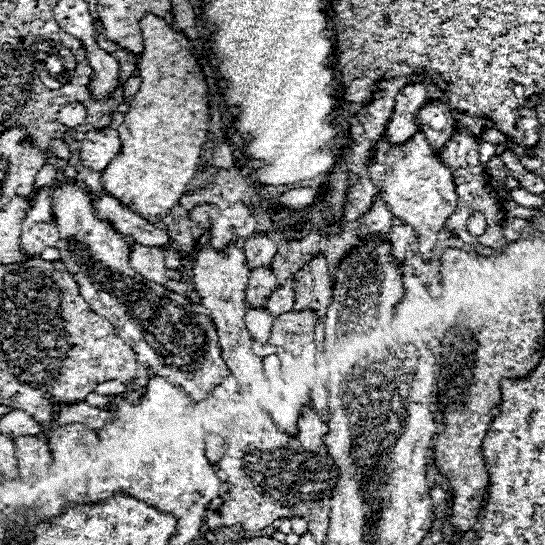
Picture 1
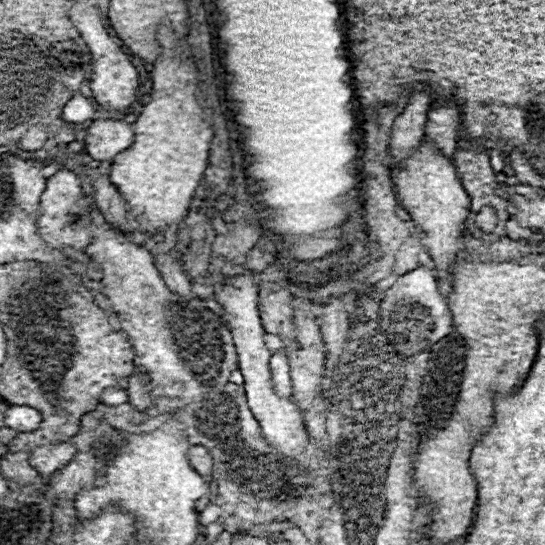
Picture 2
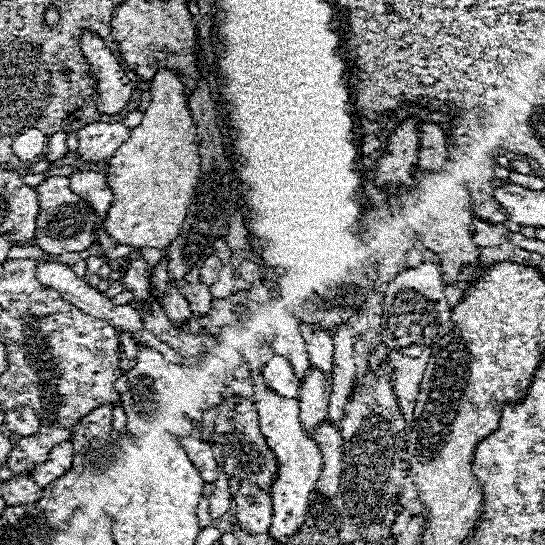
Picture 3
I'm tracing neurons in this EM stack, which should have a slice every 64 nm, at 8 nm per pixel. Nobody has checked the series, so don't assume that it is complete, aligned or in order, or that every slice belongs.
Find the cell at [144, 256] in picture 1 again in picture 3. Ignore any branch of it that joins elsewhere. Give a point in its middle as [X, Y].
[178, 309]

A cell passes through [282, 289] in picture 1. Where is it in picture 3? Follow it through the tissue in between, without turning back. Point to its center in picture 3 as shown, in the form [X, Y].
[321, 348]

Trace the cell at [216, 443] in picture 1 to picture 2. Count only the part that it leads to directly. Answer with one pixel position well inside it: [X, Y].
[199, 456]

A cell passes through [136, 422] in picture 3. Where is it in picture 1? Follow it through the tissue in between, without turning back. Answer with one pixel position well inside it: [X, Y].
[171, 341]

